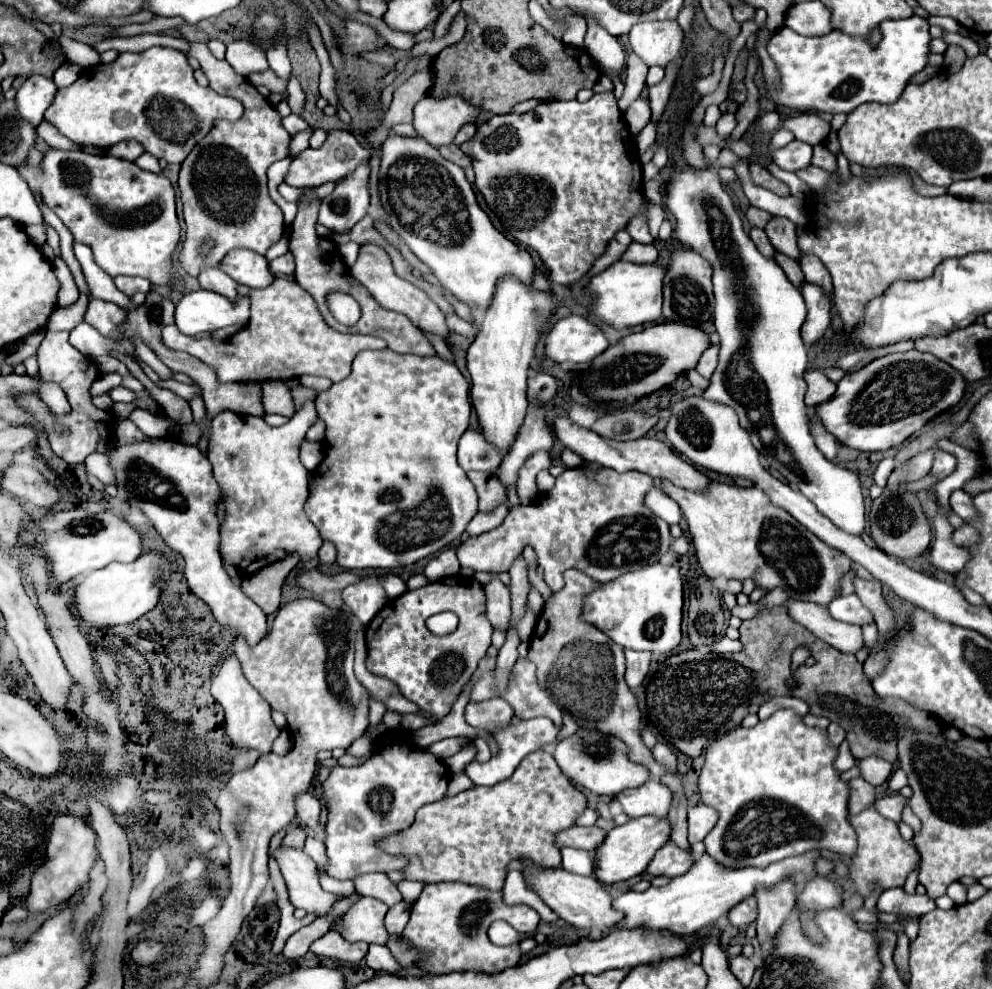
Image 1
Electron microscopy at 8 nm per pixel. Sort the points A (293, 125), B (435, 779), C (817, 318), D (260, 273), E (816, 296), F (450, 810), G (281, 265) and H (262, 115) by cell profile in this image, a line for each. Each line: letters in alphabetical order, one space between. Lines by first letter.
A
B
C E
D
F
G
H

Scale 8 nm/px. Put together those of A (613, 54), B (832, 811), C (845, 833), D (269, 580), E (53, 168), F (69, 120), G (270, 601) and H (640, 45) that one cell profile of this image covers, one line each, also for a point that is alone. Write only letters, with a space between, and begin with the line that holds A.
A
B C
D G
E
F
H

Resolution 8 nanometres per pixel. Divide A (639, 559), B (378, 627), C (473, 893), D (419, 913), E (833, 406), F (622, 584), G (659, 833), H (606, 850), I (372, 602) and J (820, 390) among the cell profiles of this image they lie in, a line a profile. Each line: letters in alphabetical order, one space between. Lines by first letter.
A
B
C D
E
F
G H
I
J

